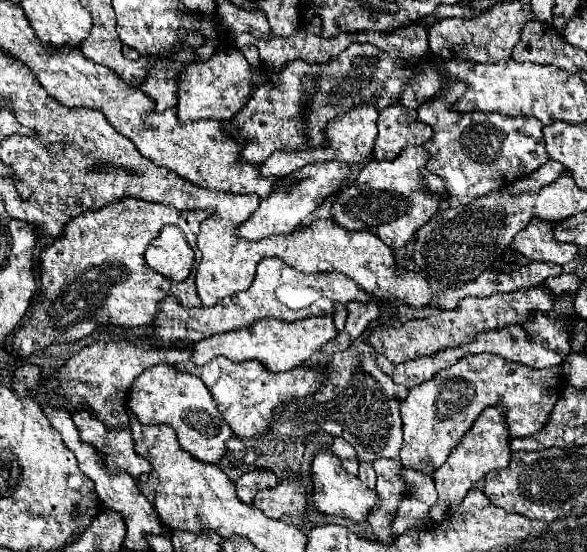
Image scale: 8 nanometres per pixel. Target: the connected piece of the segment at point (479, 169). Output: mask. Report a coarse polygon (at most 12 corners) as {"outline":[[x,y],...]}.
{"outline":[[465,81],[417,109],[427,169],[457,203],[547,161],[539,119],[453,111]]}

